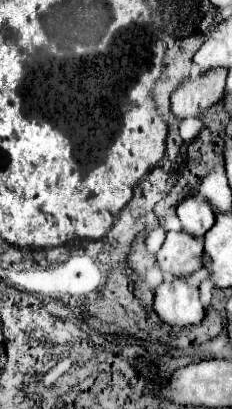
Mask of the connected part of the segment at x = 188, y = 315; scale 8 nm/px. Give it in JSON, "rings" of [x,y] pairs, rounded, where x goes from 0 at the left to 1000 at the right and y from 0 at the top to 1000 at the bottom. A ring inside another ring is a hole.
{"rings":[[[707,677],[672,707],[664,760],[724,795],[802,800],[879,780],[879,746],[862,736],[862,707],[828,702],[819,677]]]}

